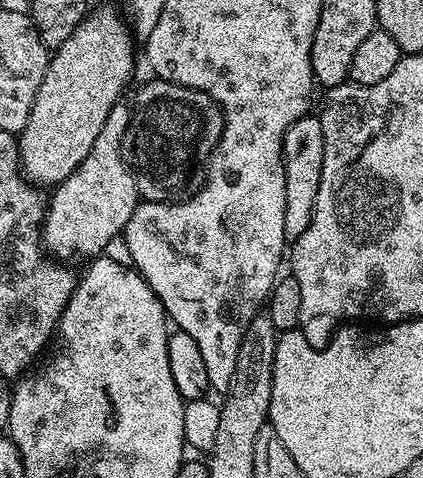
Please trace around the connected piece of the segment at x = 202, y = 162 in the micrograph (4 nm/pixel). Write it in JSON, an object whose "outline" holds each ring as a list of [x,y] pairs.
{"outline":[[[149,78],[149,81],[131,100],[129,125],[121,143],[121,152],[125,156],[127,166],[133,172],[138,193],[145,200],[167,200],[176,202],[194,196],[205,184],[206,164],[213,147],[219,142],[221,131],[225,125],[225,115],[221,108],[207,94],[194,88],[172,84],[166,80]]]}

